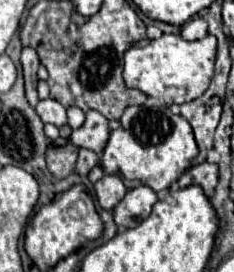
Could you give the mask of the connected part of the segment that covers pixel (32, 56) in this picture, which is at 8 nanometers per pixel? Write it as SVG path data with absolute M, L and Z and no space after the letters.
M23 47L21 51L21 65L23 65L23 77L25 77L25 93L27 101L31 107L39 103L37 97L37 67L39 67L39 57L33 47Z

